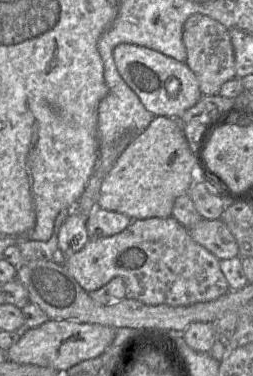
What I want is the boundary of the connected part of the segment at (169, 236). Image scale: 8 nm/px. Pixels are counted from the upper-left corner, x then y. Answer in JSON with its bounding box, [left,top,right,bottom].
[61,217,230,306]

